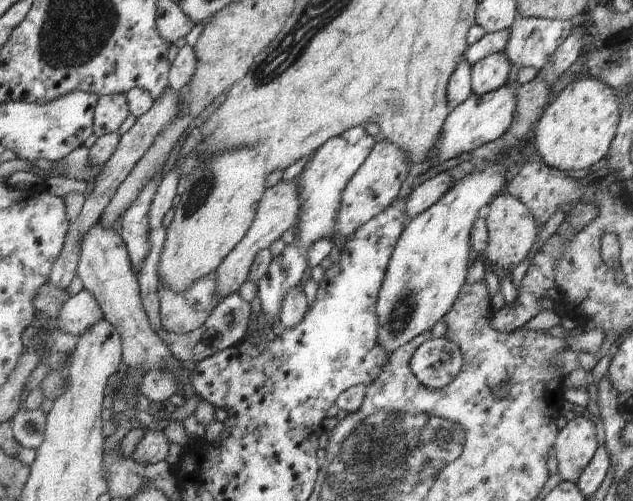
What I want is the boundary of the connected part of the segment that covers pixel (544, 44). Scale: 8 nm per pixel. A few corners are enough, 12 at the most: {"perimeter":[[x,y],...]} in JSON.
{"perimeter":[[517,16],[504,48],[518,69],[543,70],[577,26]]}

